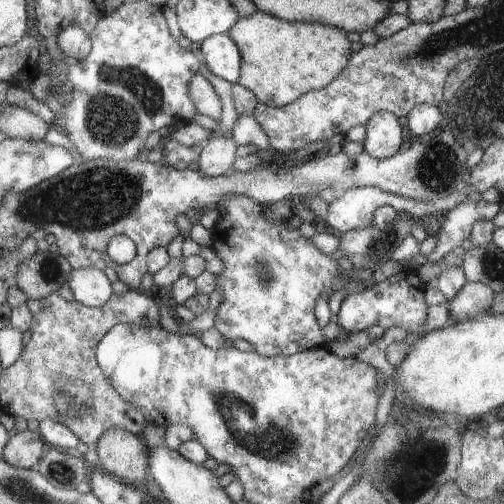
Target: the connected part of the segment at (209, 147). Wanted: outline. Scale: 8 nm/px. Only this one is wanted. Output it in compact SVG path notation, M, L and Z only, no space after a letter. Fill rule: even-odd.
M221 135L210 137L201 147L201 152L195 161L197 172L201 176L213 178L213 176L223 176L225 172L232 170L237 145L233 139Z

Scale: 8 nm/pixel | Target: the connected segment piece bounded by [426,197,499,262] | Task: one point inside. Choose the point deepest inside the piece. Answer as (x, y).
(456, 226)

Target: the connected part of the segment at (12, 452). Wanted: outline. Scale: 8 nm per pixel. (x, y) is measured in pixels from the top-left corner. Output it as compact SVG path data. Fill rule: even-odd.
M25 429L15 432L11 442L4 448L1 460L15 468L31 469L31 466L41 458L47 445L36 431Z

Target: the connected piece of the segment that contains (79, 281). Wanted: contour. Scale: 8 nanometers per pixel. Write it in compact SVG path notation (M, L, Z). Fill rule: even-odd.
M94 266L71 269L67 274L67 284L73 301L87 307L101 306L112 294L110 281Z

